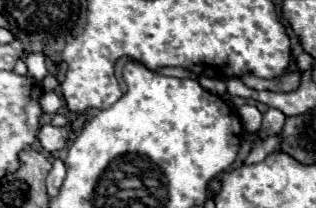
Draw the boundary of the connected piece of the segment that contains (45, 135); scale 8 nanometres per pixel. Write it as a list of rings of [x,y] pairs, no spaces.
[[[44,124],[38,132],[38,140],[46,152],[58,152],[68,142],[68,130],[52,126],[52,124]]]

